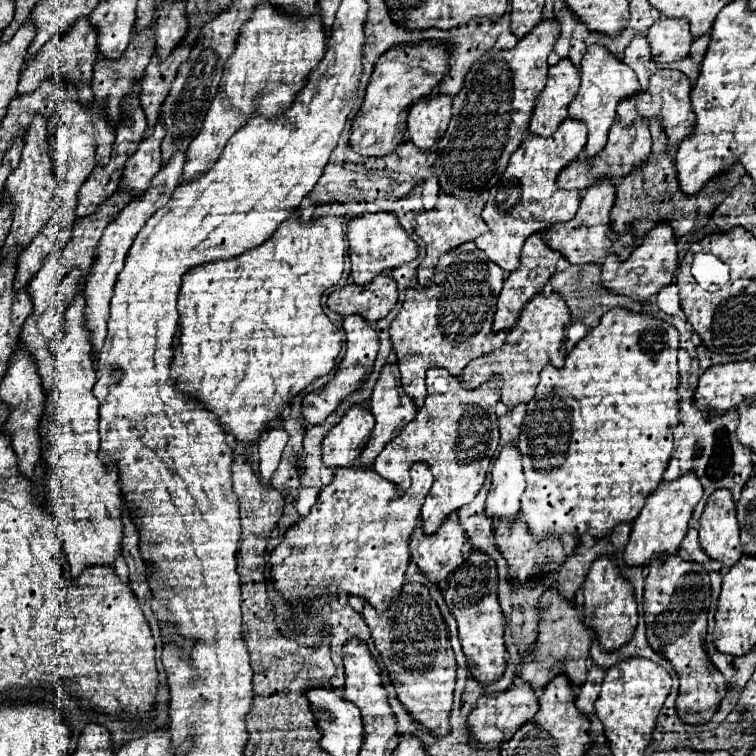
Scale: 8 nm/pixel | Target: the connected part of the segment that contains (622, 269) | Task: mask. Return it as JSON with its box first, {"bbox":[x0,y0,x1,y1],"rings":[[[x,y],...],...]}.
{"bbox":[602,223,678,301],"rings":[[[662,223],[662,225],[656,225],[646,235],[642,245],[632,251],[628,261],[620,263],[614,255],[608,255],[604,259],[604,265],[602,265],[602,285],[604,285],[604,289],[614,291],[618,295],[628,295],[628,297],[636,295],[642,301],[646,301],[648,297],[656,295],[662,287],[672,283],[676,269],[678,269],[678,249],[676,249],[674,231],[672,231],[670,225]]]}

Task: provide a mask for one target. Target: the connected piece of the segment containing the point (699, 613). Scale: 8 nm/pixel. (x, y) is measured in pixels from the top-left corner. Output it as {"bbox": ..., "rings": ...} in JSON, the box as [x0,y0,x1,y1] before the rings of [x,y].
{"bbox":[644,555,728,725],"rings":[[[678,555],[660,557],[648,565],[644,585],[644,619],[646,637],[656,653],[666,657],[678,679],[680,693],[676,697],[676,713],[688,725],[702,725],[712,719],[724,699],[728,685],[722,673],[710,663],[704,651],[706,613],[710,607],[710,579],[700,563],[684,561]]]}

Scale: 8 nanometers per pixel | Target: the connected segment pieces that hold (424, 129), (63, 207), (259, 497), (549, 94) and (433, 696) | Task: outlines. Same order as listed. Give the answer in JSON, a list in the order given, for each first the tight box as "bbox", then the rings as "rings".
[{"bbox":[408,95,452,151],"rings":[[[432,95],[414,103],[408,111],[408,135],[410,141],[426,151],[448,129],[452,117],[452,99],[448,95]]]},{"bbox":[14,87,114,289],"rings":[[[66,87],[66,101],[56,109],[54,117],[48,121],[48,143],[50,143],[50,157],[56,165],[56,181],[58,189],[54,193],[56,213],[46,221],[40,235],[34,237],[34,241],[28,245],[26,251],[20,253],[18,259],[18,281],[14,281],[14,289],[18,285],[30,285],[34,273],[42,267],[44,259],[52,249],[56,249],[60,243],[70,241],[70,229],[74,227],[74,209],[78,205],[78,189],[86,181],[86,177],[92,173],[94,165],[104,165],[106,157],[110,157],[110,149],[114,143],[114,129],[106,121],[104,111],[98,107],[84,107],[78,103],[78,89]]]},{"bbox":[232,457,284,555],"rings":[[[236,457],[232,463],[232,481],[234,481],[234,493],[238,497],[238,505],[240,505],[240,523],[242,523],[242,539],[240,539],[240,553],[250,553],[250,555],[262,555],[266,545],[268,545],[268,537],[274,531],[274,527],[278,525],[280,517],[282,517],[282,507],[284,507],[284,499],[282,495],[272,489],[270,485],[264,485],[262,479],[256,477],[256,473],[252,471],[250,463],[244,461],[242,457]]]},{"bbox":[530,59,578,137],"rings":[[[562,59],[558,65],[550,67],[546,87],[536,101],[530,133],[550,137],[550,133],[568,119],[568,105],[574,99],[574,93],[578,93],[578,85],[578,69],[570,59]]]},{"bbox":[362,583,456,737],"rings":[[[404,583],[400,597],[392,601],[386,613],[378,615],[376,609],[366,603],[362,615],[386,665],[390,683],[396,687],[396,697],[408,715],[434,737],[450,733],[448,717],[456,681],[456,659],[448,641],[446,623],[428,589],[418,583]]]}]

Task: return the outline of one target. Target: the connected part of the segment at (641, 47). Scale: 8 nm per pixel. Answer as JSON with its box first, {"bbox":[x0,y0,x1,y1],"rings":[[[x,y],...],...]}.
{"bbox":[622,35,658,91],"rings":[[[636,35],[636,37],[632,39],[632,43],[628,45],[628,49],[624,51],[622,61],[638,75],[640,89],[646,91],[646,89],[648,89],[648,81],[650,81],[654,69],[658,71],[658,63],[652,61],[650,45],[648,45],[648,41],[646,41],[644,35]]]}

